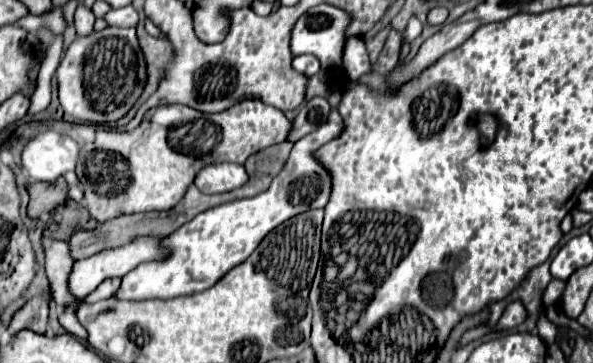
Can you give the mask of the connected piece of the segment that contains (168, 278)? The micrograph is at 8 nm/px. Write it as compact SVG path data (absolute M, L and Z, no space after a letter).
M331 110L329 118L317 130L295 142L287 162L265 192L253 198L225 202L197 214L191 222L169 234L167 246L171 248L171 256L165 262L139 264L135 270L123 276L121 288L115 296L123 300L147 300L203 292L219 278L223 278L223 274L227 274L233 266L245 262L259 246L259 242L267 236L267 232L277 228L281 222L311 208L325 208L331 194L331 178L327 170L321 170L323 166L315 162L312 153L317 151L323 142L337 138L339 130L341 118L337 110Z

